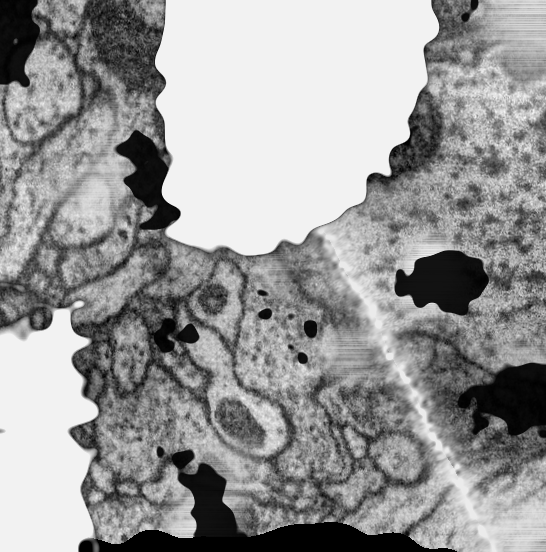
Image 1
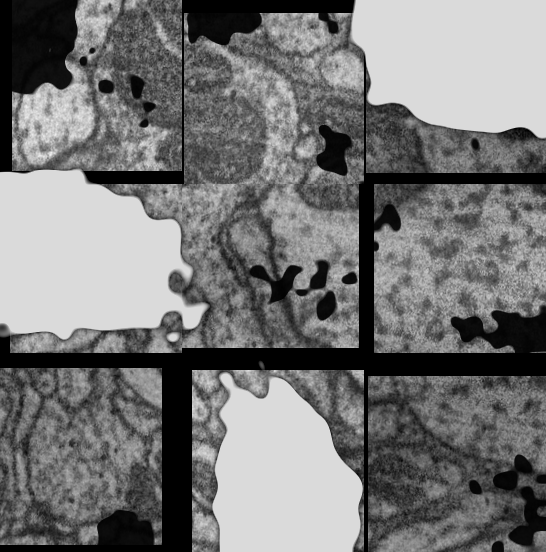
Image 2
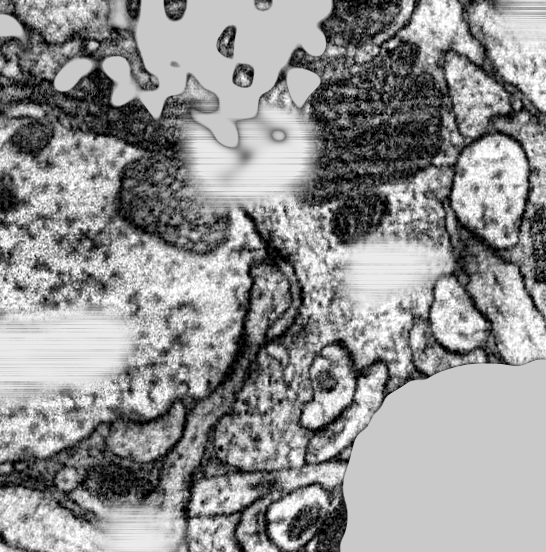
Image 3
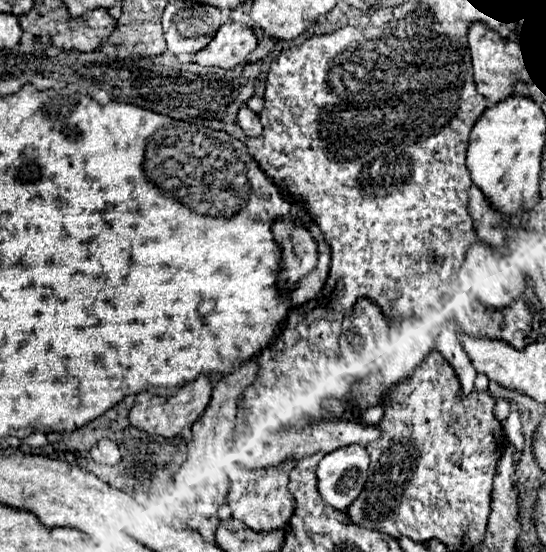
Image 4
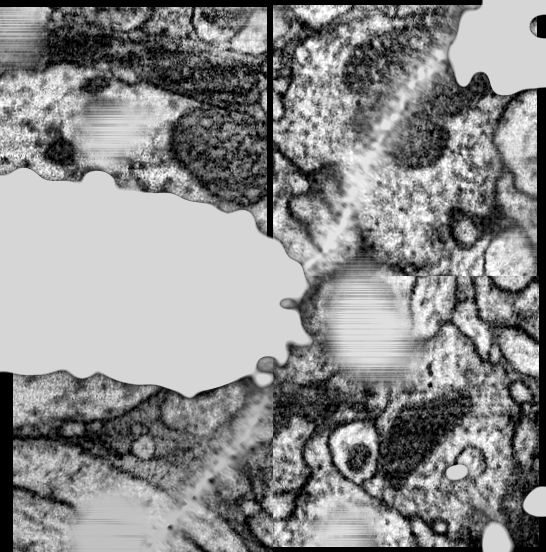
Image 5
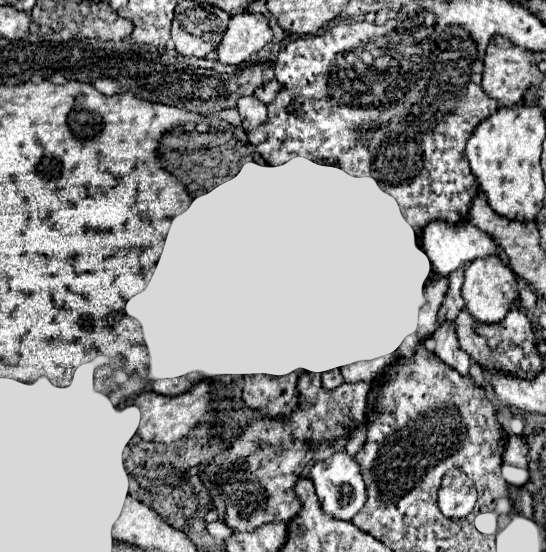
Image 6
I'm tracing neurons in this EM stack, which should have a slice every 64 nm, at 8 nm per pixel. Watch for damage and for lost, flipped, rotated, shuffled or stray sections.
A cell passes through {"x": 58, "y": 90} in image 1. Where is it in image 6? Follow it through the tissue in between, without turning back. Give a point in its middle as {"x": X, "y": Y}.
{"x": 505, "y": 153}

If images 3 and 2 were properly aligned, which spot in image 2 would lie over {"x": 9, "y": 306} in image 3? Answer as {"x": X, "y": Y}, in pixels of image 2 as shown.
{"x": 521, "y": 285}

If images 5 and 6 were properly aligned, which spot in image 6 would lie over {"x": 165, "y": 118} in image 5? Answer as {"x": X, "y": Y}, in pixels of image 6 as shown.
{"x": 146, "y": 130}

